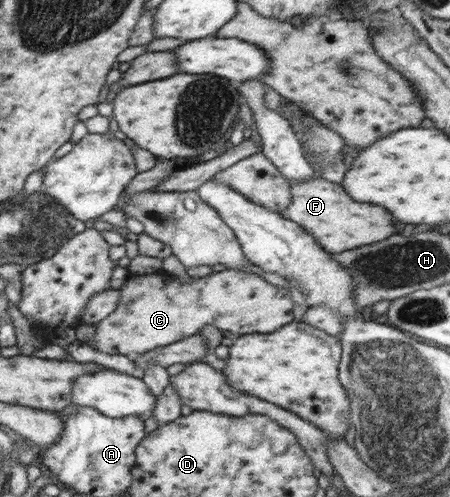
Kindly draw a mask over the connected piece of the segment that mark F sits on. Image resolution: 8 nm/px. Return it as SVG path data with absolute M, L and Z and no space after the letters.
M318 175L306 181L288 181L288 183L291 200L280 214L295 222L308 235L312 235L316 243L328 253L340 253L360 245L378 243L396 233L394 227L396 221L392 221L392 217L384 207L352 201L338 183L326 181Z

